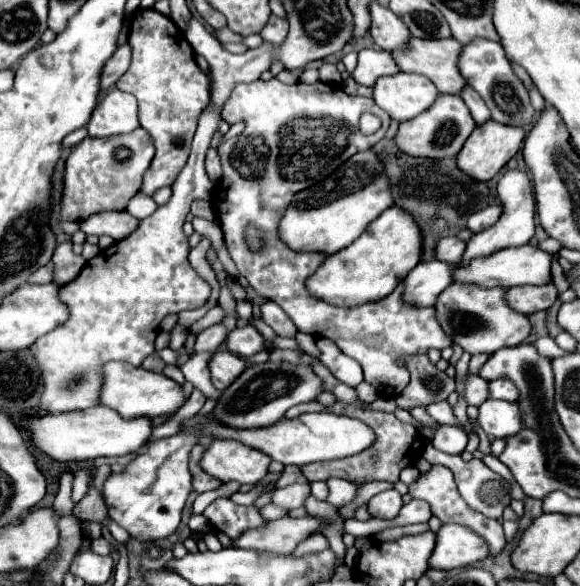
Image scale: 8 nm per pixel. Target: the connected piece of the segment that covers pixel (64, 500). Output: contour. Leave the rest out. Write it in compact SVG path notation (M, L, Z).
M63 473L61 479L59 479L59 491L57 491L57 495L55 495L53 507L55 507L61 515L71 513L71 509L73 509L73 505L75 505L75 503L71 501L71 479L73 479L71 473Z

